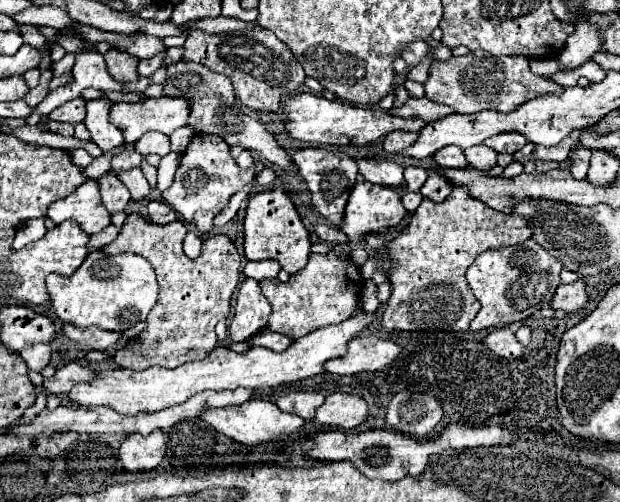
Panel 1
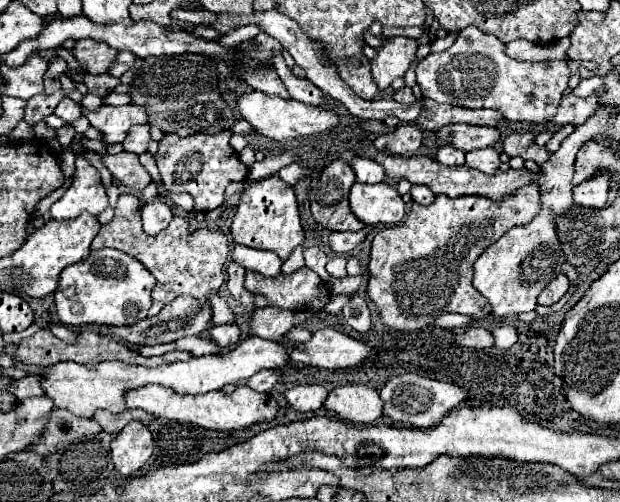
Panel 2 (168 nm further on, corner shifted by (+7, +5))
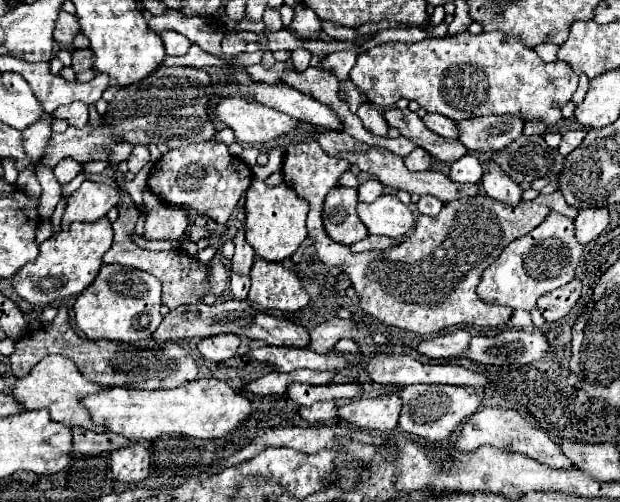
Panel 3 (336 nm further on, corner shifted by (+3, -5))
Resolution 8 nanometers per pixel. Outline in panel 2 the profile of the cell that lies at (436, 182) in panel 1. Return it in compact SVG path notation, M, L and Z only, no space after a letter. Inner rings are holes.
M412 186L410 188L410 194L412 194L414 202L424 204L424 206L428 206L428 204L434 202L434 192L428 186Z

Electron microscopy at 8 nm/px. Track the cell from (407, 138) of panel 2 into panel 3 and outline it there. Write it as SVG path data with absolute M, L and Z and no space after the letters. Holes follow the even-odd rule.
M416 148L408 156L404 156L404 164L408 170L428 170L430 154L424 148Z

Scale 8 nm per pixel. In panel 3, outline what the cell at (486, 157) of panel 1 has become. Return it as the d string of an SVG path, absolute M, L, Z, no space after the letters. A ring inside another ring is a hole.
M484 160L482 162L482 168L484 168L484 176L482 176L482 188L484 192L498 200L498 202L504 202L504 204L520 204L520 194L522 194L522 188L510 180L496 162L492 160Z

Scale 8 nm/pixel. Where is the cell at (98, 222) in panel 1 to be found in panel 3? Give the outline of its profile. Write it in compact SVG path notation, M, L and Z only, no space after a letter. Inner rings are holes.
M84 180L82 186L68 198L64 216L62 216L62 230L68 230L72 222L96 222L108 214L110 208L118 206L120 190Z

